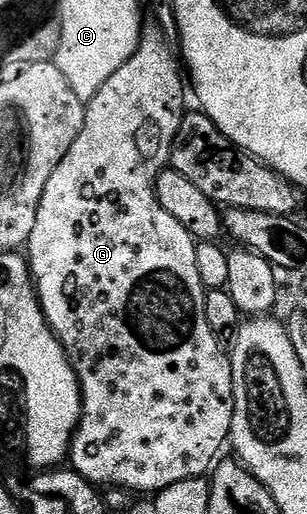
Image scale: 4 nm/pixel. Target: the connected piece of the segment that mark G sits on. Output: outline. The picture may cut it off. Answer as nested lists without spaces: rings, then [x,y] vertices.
[[[155,24],[145,25],[140,32],[140,43],[134,52],[134,56],[130,56],[130,60],[126,60],[126,64],[122,64],[122,68],[118,68],[118,72],[114,72],[114,76],[110,76],[110,80],[106,80],[106,84],[102,84],[102,88],[98,88],[98,92],[86,103],[84,112],[84,123],[82,124],[82,132],[78,132],[78,140],[74,140],[74,144],[70,144],[70,152],[66,152],[66,156],[62,156],[62,160],[58,164],[58,168],[54,168],[54,176],[50,176],[50,180],[46,180],[46,192],[42,192],[42,200],[38,204],[38,216],[34,220],[34,232],[30,232],[28,244],[26,247],[26,261],[28,269],[31,273],[34,283],[36,296],[39,299],[40,311],[44,314],[44,321],[48,323],[52,333],[55,334],[60,342],[61,348],[64,349],[64,355],[68,358],[68,363],[74,368],[76,378],[80,382],[80,423],[76,426],[76,432],[72,436],[72,445],[70,447],[70,466],[76,473],[83,476],[87,482],[91,482],[100,488],[123,488],[129,492],[137,492],[141,490],[149,496],[155,495],[157,492],[170,488],[170,484],[178,484],[178,480],[190,480],[191,478],[205,477],[213,469],[214,463],[217,461],[219,452],[223,446],[229,441],[232,433],[232,421],[234,420],[234,388],[232,387],[232,364],[227,353],[222,351],[222,343],[216,339],[215,332],[210,328],[210,324],[206,324],[206,312],[204,311],[205,288],[202,280],[198,276],[198,263],[196,260],[196,244],[197,239],[193,238],[190,232],[186,232],[186,228],[182,228],[182,224],[178,224],[178,220],[174,220],[174,216],[170,216],[162,208],[162,204],[158,204],[158,196],[156,195],[156,181],[162,171],[171,163],[172,145],[176,139],[178,128],[182,124],[186,107],[184,107],[184,82],[186,86],[186,78],[182,73],[181,63],[172,55],[169,39],[165,38],[164,33],[160,31],[160,27]]]

